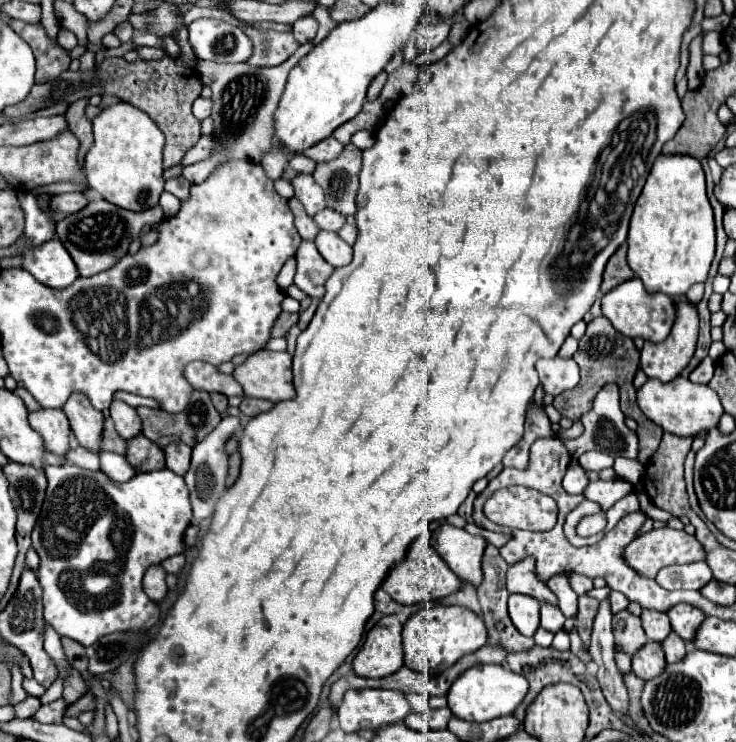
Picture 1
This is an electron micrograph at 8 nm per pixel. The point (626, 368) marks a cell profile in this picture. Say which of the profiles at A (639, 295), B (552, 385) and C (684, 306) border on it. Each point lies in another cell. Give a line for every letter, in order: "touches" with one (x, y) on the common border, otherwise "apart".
A: touches (615, 328)
B: touches (578, 381)
C: touches (639, 358)

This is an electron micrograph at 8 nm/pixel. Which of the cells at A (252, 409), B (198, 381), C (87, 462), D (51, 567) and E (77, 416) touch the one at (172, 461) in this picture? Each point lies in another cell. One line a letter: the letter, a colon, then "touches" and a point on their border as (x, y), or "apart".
A: apart
B: apart
C: apart
D: touches (174, 472)
E: apart

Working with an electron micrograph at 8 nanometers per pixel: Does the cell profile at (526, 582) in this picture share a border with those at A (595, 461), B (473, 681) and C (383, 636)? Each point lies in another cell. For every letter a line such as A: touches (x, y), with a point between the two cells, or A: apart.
A: apart
B: apart
C: apart

